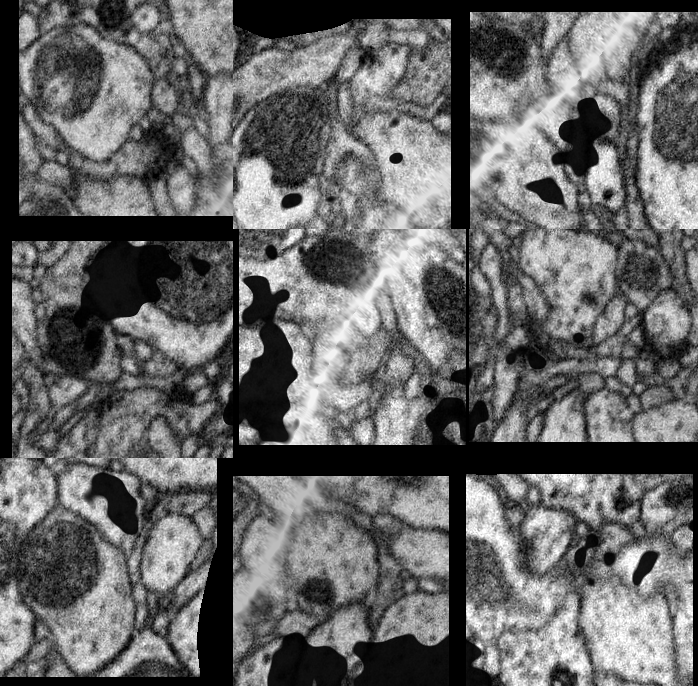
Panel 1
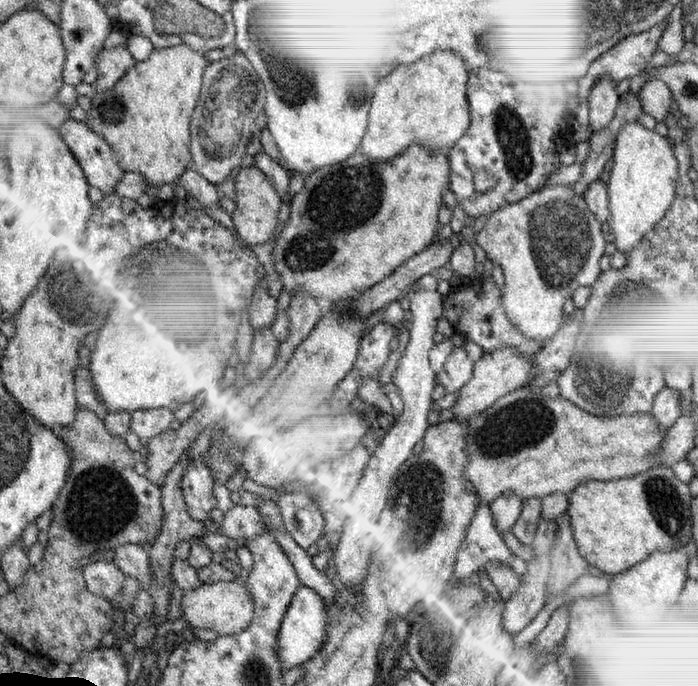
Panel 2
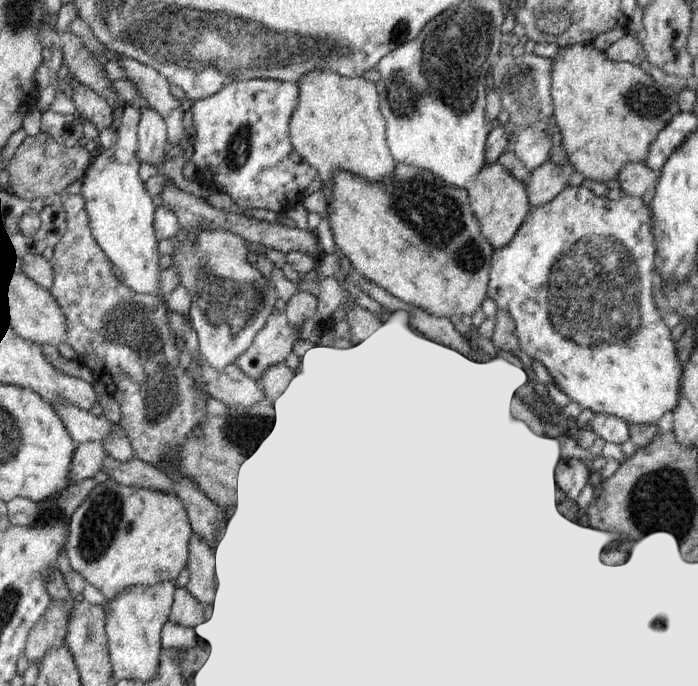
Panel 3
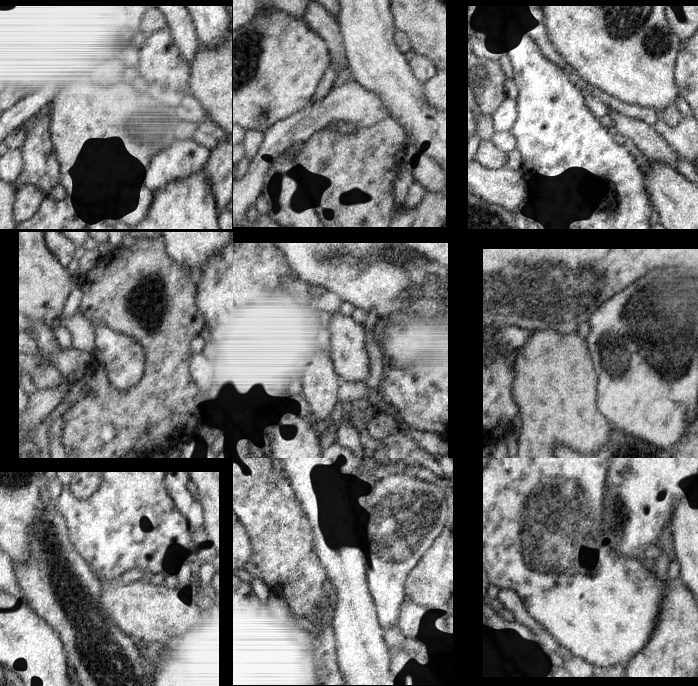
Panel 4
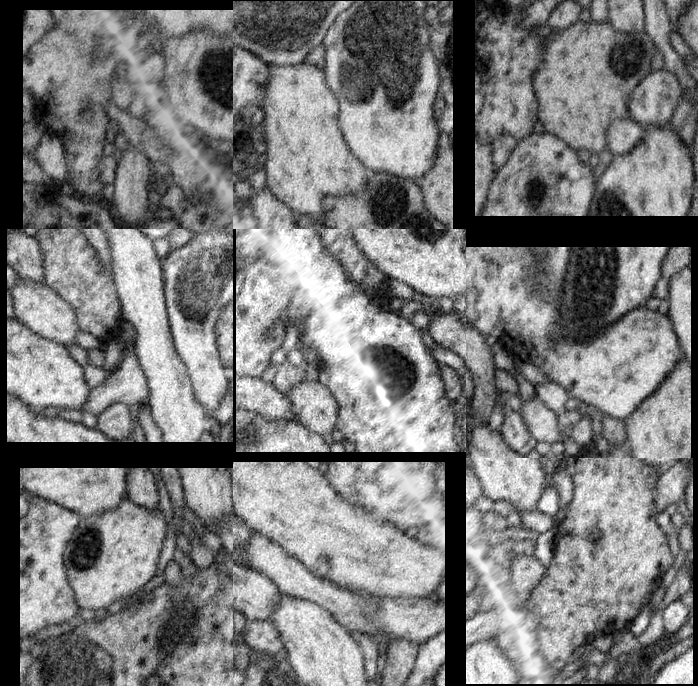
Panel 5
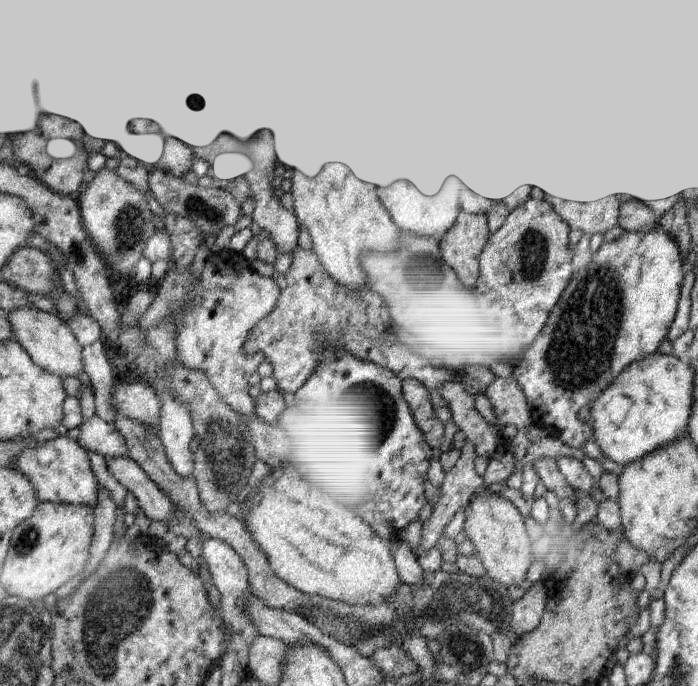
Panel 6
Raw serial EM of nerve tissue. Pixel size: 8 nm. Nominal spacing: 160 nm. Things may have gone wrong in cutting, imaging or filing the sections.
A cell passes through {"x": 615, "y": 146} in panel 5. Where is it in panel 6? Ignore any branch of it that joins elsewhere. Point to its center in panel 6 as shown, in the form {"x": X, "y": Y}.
{"x": 633, "y": 215}

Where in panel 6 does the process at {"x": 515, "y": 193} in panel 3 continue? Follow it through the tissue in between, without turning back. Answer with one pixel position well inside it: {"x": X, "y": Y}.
{"x": 461, "y": 246}

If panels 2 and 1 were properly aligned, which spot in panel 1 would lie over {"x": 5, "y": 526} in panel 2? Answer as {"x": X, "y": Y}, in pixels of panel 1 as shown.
{"x": 171, "y": 357}

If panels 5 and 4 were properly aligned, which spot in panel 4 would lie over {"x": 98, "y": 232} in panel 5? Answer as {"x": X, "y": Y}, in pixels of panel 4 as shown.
{"x": 299, "y": 471}

